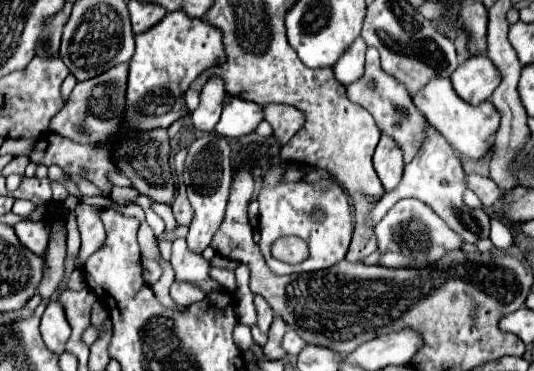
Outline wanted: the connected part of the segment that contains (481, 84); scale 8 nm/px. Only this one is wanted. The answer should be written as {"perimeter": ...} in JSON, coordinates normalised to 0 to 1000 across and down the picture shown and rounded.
{"perimeter":[[[906,146],[884,151],[873,167],[861,173],[858,189],[843,205],[846,232],[854,253],[873,270],[876,280],[899,280],[903,270],[914,270],[933,221],[940,216],[933,183],[918,173],[918,156]]]}

